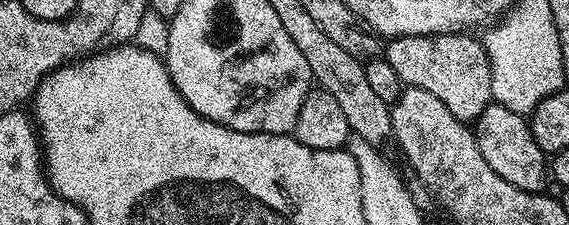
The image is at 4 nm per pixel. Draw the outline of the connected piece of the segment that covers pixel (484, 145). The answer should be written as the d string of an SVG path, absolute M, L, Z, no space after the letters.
M491 103L484 107L477 121L473 122L472 132L480 147L480 155L484 155L484 163L488 163L488 167L492 167L500 179L508 179L512 187L520 187L520 191L529 193L540 193L547 188L548 161L532 135L529 120L523 114Z

